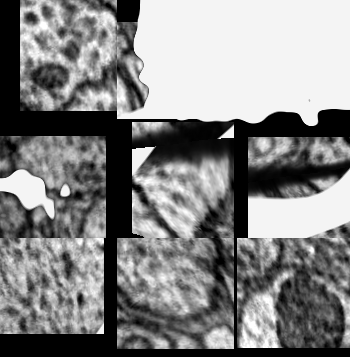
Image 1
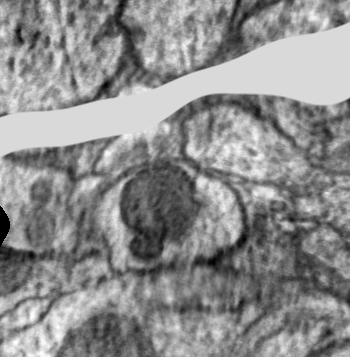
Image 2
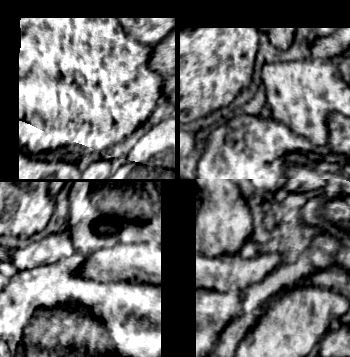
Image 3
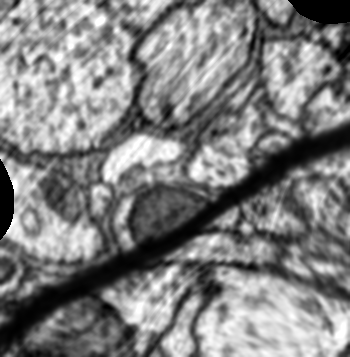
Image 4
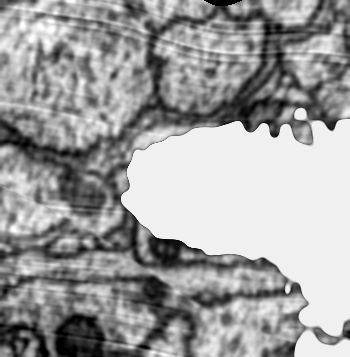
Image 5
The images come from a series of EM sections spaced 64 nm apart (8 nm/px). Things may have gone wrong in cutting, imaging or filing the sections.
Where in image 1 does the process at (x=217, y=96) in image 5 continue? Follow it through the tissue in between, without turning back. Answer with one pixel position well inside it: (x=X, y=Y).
(x=157, y=252)

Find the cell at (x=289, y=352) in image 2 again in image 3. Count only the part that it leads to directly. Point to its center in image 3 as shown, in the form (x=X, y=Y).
(x=289, y=326)

